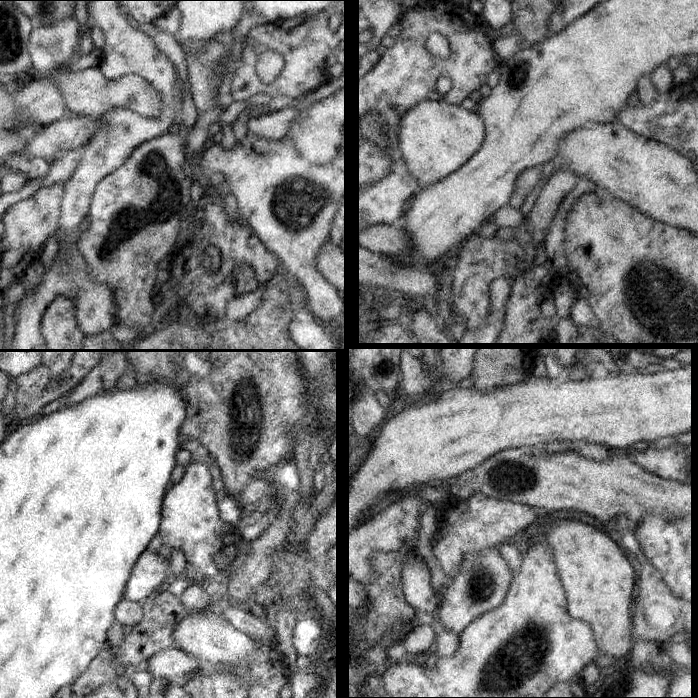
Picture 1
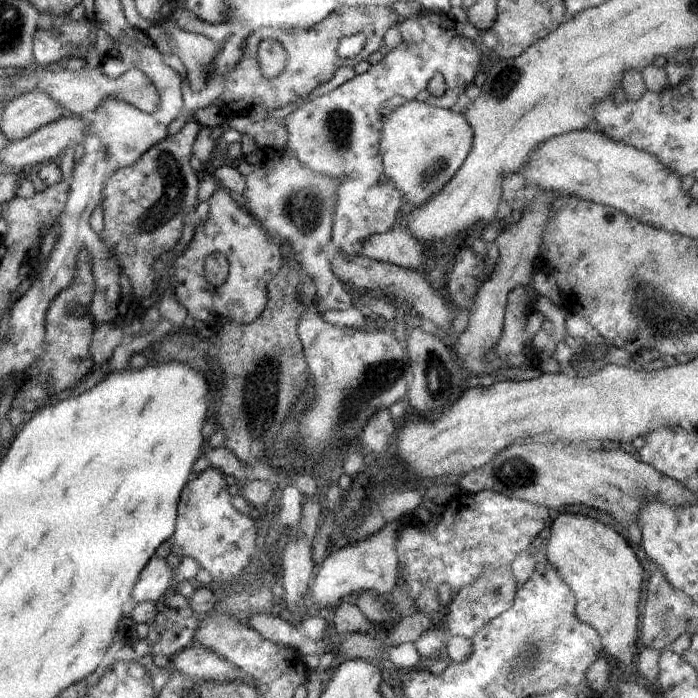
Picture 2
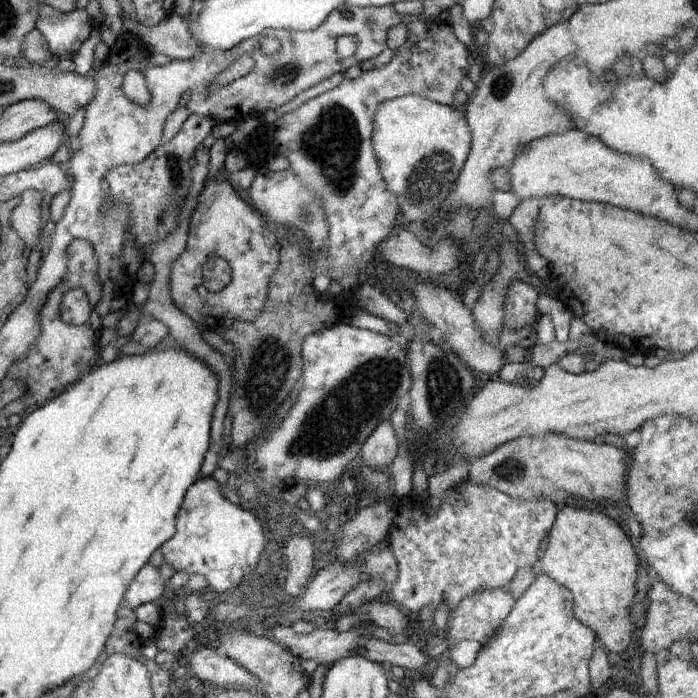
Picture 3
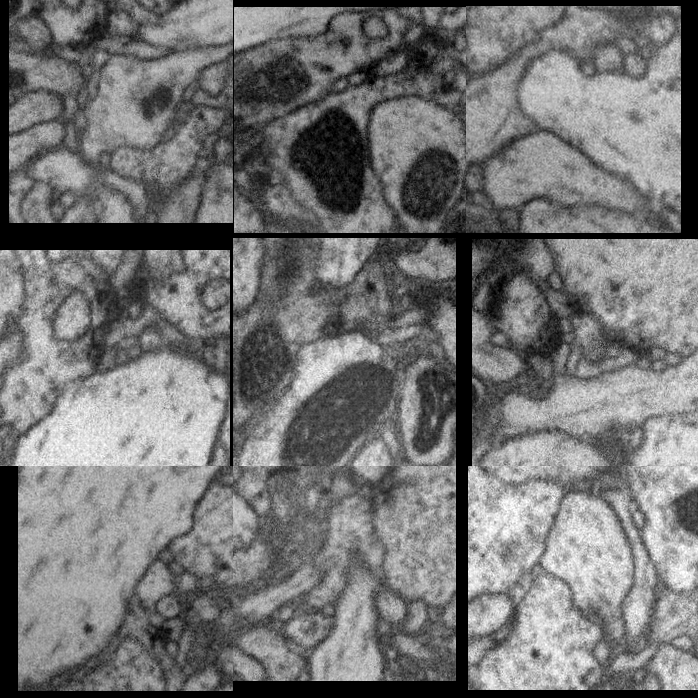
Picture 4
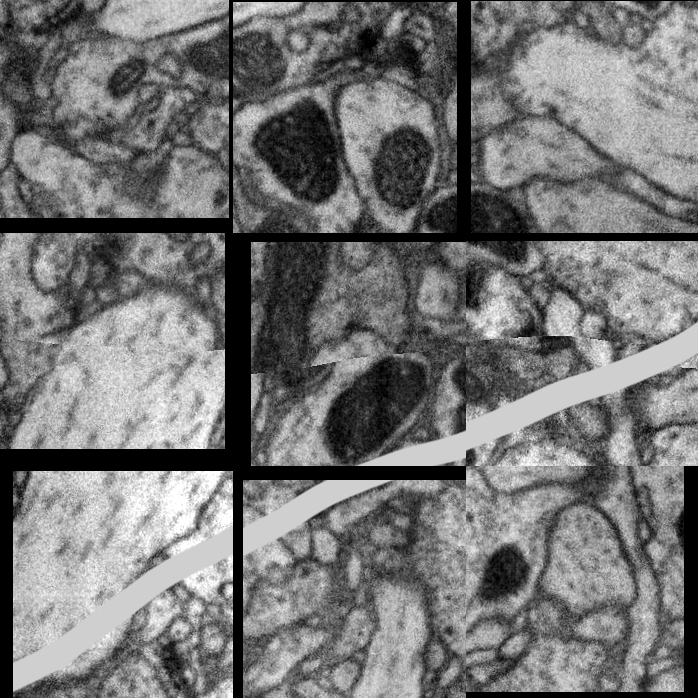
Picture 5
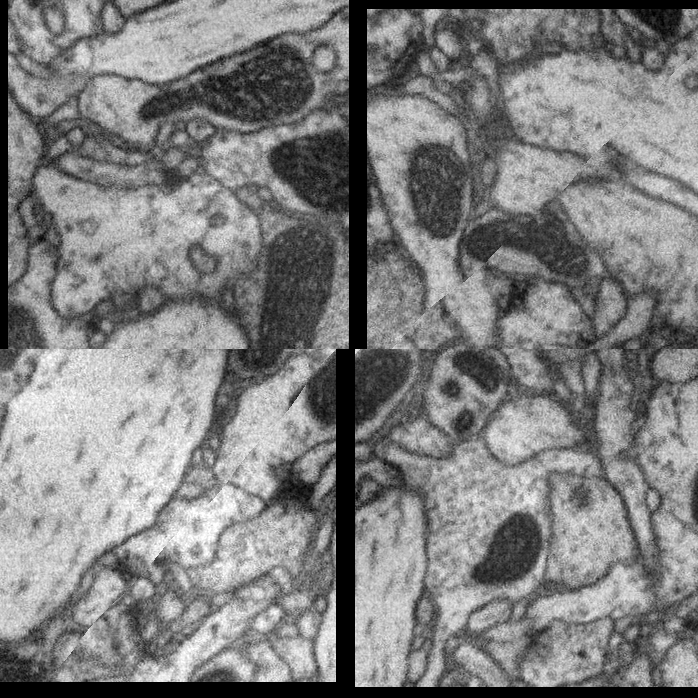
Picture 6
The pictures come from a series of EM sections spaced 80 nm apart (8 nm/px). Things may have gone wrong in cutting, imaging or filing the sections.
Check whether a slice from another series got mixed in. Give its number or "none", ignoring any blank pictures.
none

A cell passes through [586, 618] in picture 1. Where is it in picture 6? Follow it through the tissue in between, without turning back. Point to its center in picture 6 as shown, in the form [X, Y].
[589, 529]

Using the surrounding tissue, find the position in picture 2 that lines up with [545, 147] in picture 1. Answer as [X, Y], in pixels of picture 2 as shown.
[535, 154]

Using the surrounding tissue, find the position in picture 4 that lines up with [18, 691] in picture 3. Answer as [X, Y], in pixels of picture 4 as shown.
[36, 683]

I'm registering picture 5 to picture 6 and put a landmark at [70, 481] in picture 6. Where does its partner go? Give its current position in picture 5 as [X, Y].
[113, 485]

